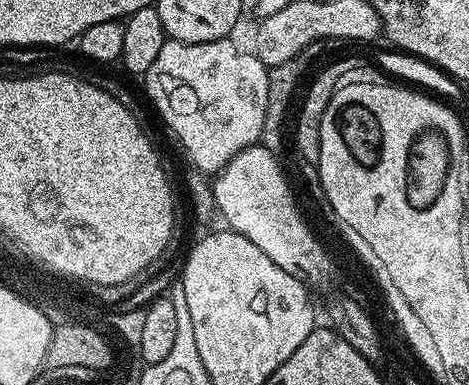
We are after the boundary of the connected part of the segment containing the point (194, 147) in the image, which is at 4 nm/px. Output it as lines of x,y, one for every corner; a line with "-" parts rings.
168,39
143,76
143,82
148,97
164,123
183,145
189,157
188,162
205,174
215,175
237,153
254,146
262,138
265,113
268,111
268,70
254,52
241,49
233,39
205,43

